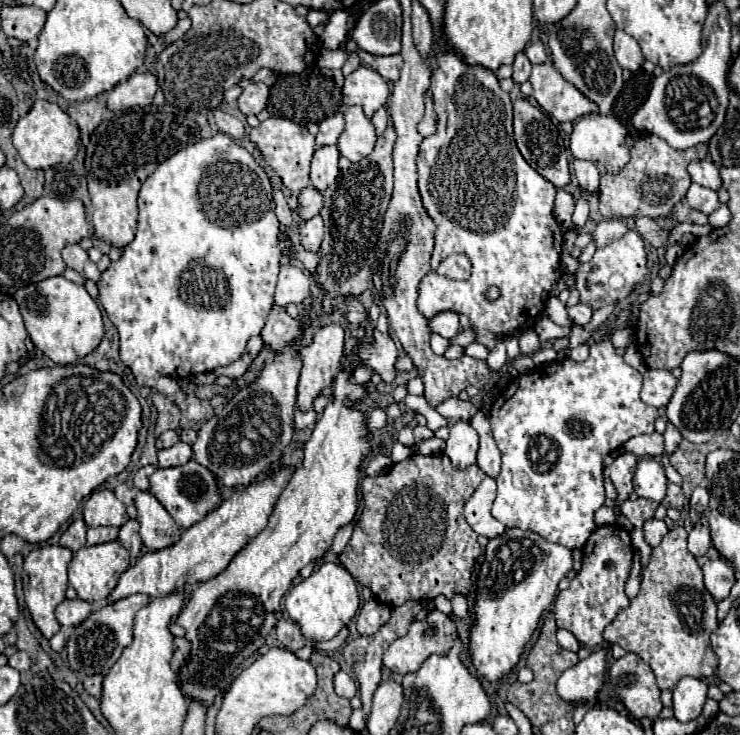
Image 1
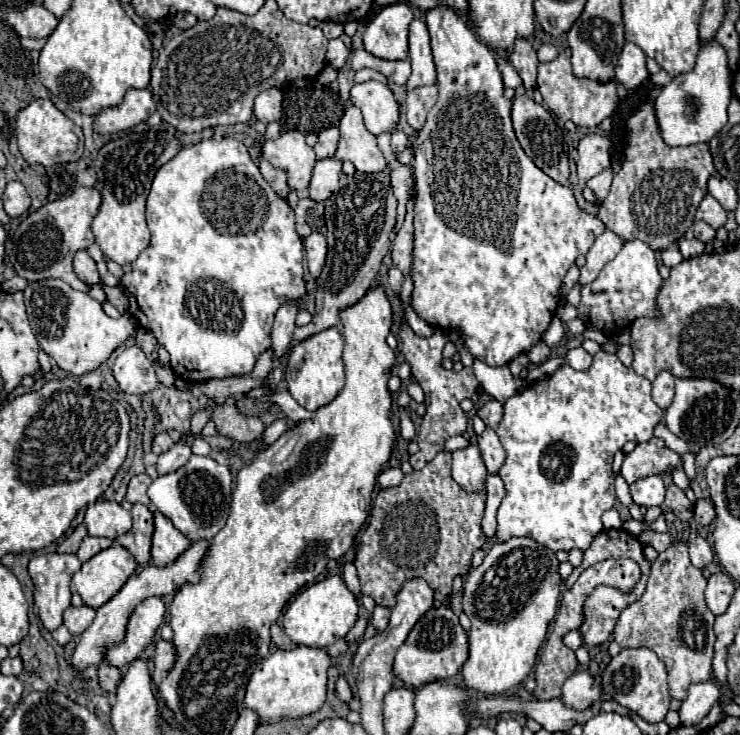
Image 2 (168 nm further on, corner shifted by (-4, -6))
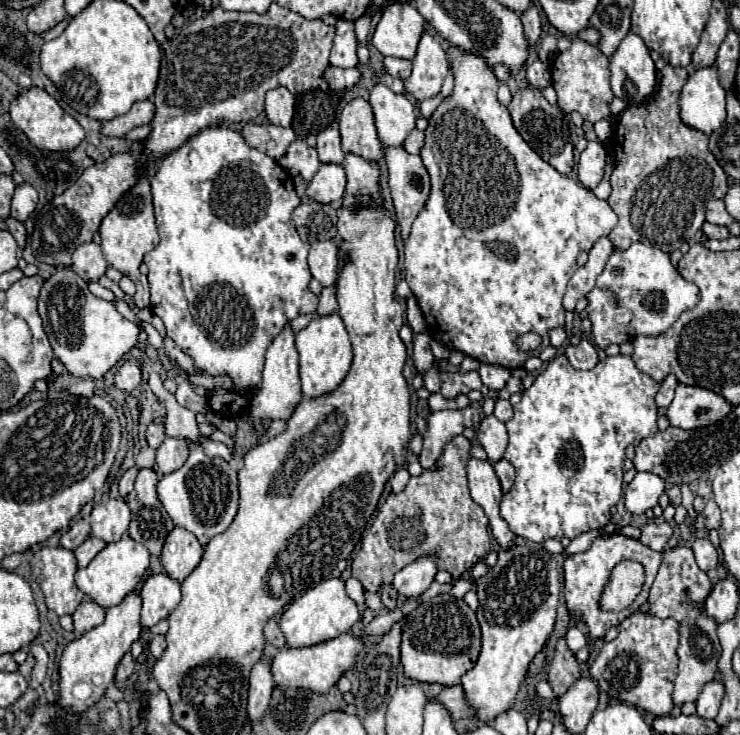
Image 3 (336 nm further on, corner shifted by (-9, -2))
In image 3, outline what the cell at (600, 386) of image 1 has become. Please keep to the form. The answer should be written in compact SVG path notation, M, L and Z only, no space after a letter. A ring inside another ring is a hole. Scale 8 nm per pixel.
M556 356L554 360L548 362L546 370L540 372L534 380L534 384L522 392L522 400L520 404L514 406L514 416L512 420L506 422L506 430L508 430L508 436L510 436L510 442L508 442L508 448L506 448L506 454L504 458L510 460L516 468L516 482L514 486L504 494L502 498L502 504L500 504L500 516L510 524L510 530L516 534L516 536L522 536L526 540L532 540L532 542L538 542L542 544L544 540L548 538L570 538L574 540L576 536L584 534L584 532L590 532L590 530L598 530L598 528L604 528L606 522L610 520L610 508L618 504L618 500L622 498L622 466L624 466L624 450L626 446L638 446L642 438L646 436L654 436L658 432L658 426L656 426L656 418L658 418L658 406L654 402L654 396L658 392L660 384L656 380L652 380L648 374L640 372L634 364L634 360L630 356L608 356L606 360L598 362L592 370L588 372L582 372L582 370L576 370L572 368L572 364L566 360L566 356Z

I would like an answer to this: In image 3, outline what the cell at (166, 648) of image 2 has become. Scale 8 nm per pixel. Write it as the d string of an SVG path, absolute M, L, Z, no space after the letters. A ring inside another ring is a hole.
M156 634L156 636L150 638L150 642L148 642L148 652L150 652L154 658L162 656L164 648L166 648L166 638L164 638L164 636L158 636L158 634Z

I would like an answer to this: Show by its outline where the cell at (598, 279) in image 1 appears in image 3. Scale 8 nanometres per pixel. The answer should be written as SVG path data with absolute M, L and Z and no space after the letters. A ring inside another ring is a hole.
M636 242L624 252L612 252L604 272L598 276L596 288L586 294L586 300L586 312L592 322L590 340L604 350L610 344L620 346L640 334L664 334L682 312L698 304L700 290L694 282L688 282L680 276L676 266L670 262L670 254Z

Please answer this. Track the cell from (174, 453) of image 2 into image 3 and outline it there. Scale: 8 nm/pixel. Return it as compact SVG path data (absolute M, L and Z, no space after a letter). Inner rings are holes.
M166 438L162 446L156 450L156 470L162 474L170 474L184 466L188 458L188 442L180 438Z

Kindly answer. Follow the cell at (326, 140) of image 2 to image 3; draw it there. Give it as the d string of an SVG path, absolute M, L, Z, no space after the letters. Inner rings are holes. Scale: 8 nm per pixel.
M326 128L318 134L316 150L322 164L342 164L344 152L340 148L340 132L338 128Z

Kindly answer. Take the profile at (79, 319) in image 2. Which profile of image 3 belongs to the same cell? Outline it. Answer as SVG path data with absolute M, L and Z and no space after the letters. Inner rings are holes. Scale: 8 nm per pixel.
M58 268L56 274L44 282L38 312L56 358L72 376L100 380L136 346L138 340L138 326L126 320L112 302L90 294L88 284L70 268Z

